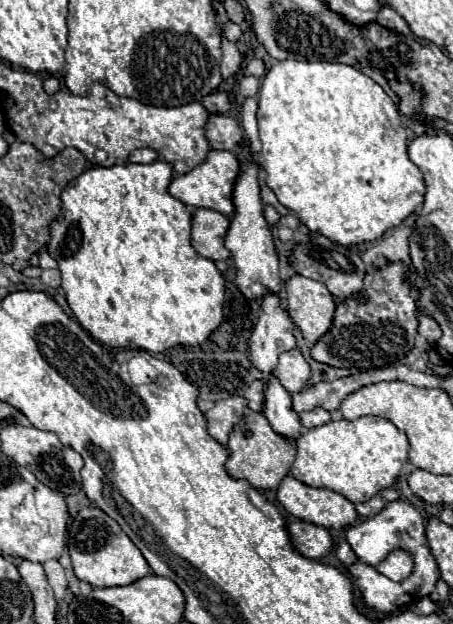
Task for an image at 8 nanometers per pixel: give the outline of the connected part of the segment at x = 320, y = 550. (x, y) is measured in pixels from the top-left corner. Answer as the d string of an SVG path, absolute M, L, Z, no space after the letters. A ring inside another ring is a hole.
M295 521L287 525L287 531L293 549L307 559L319 559L333 549L331 535L325 527L317 527L307 521Z

